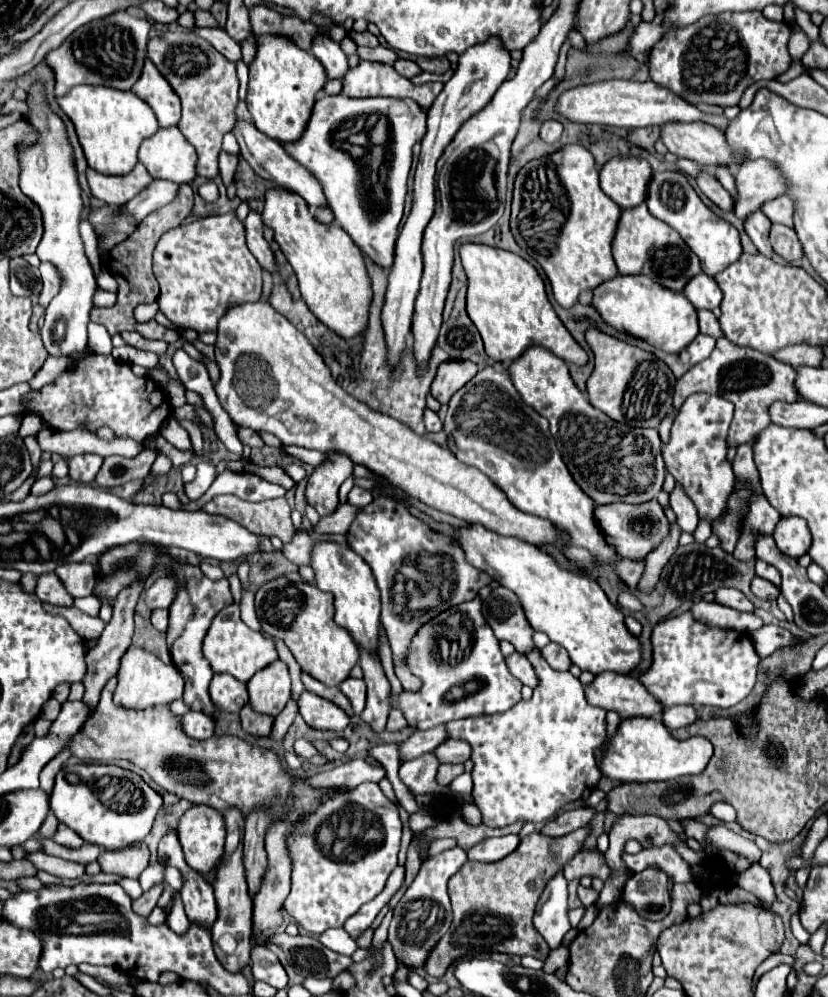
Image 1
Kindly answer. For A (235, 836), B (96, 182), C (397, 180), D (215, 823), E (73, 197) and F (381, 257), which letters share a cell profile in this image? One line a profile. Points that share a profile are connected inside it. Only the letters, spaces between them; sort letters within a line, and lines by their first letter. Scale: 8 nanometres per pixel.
A
B
C F
D
E

